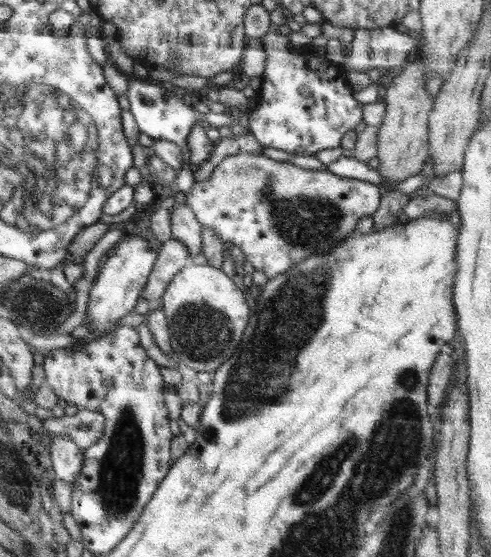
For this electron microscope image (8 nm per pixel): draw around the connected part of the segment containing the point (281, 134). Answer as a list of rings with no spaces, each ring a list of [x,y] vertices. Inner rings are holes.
[[[277,28],[269,30],[260,40],[266,55],[265,69],[257,92],[257,105],[248,115],[248,126],[256,141],[263,148],[283,149],[293,155],[314,155],[322,149],[341,146],[343,136],[363,121],[363,105],[354,99],[346,70],[325,58],[314,58],[306,48],[295,48],[288,42],[288,37],[277,33]]]

